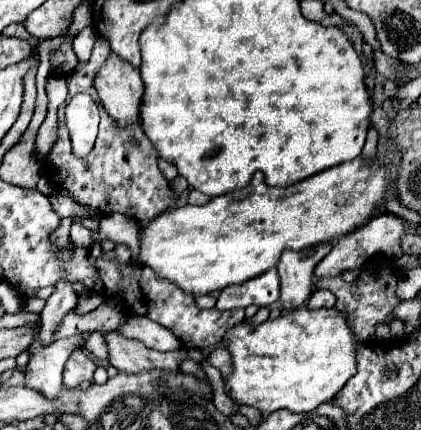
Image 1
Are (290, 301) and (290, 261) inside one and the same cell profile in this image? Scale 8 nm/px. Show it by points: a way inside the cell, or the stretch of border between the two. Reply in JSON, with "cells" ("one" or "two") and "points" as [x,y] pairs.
{"cells":"one","points":[[291,279]]}

